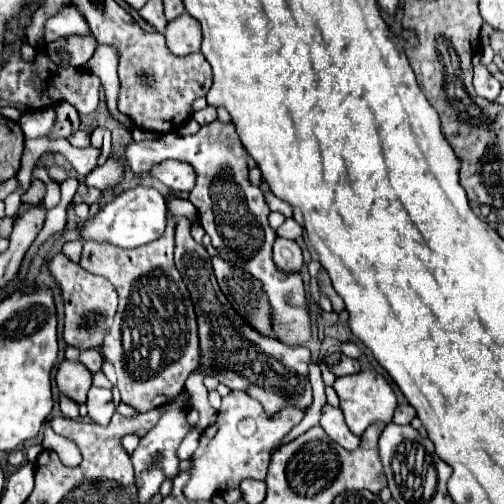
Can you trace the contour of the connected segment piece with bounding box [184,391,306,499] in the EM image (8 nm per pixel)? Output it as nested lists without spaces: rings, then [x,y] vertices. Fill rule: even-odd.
[[[230,391],[222,399],[214,431],[204,431],[200,437],[200,447],[192,455],[192,479],[184,487],[188,499],[210,499],[214,493],[236,489],[242,479],[266,479],[270,453],[280,445],[280,441],[296,427],[306,415],[304,407],[288,405],[278,413],[270,415],[264,411],[260,401],[254,401],[244,391]]]

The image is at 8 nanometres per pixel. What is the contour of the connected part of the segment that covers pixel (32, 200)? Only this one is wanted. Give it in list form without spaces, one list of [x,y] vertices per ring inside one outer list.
[[[33,180],[32,187],[22,195],[22,201],[24,203],[30,203],[30,205],[38,205],[44,197],[44,183],[40,180]]]

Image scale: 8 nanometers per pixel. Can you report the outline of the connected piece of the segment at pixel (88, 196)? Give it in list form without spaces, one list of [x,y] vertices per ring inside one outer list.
[[[78,179],[80,185],[78,191],[74,195],[73,201],[76,203],[86,203],[91,205],[92,203],[99,200],[102,195],[102,191],[88,187],[85,183],[85,179]]]

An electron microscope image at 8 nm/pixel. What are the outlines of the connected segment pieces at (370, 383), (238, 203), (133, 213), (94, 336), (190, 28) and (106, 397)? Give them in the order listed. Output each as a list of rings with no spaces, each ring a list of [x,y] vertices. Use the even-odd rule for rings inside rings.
[[[360,371],[356,375],[338,377],[334,381],[334,389],[340,397],[340,409],[344,413],[344,419],[346,419],[346,423],[354,435],[362,435],[376,421],[382,421],[382,423],[392,421],[392,415],[396,409],[396,395],[392,391],[392,387],[388,385],[388,381],[380,373]]]
[[[216,121],[200,127],[196,135],[176,135],[172,131],[158,139],[146,139],[142,143],[130,141],[124,147],[124,165],[130,167],[136,175],[146,173],[152,163],[160,163],[164,159],[188,161],[194,167],[198,179],[196,187],[192,189],[190,201],[198,209],[198,221],[210,235],[212,245],[222,259],[248,271],[262,283],[272,309],[270,321],[274,337],[290,347],[306,345],[312,337],[312,321],[304,283],[300,275],[284,275],[272,263],[272,243],[276,239],[276,233],[268,225],[270,209],[264,203],[262,191],[248,183],[246,149],[242,147],[234,127]],[[254,215],[256,227],[250,227],[254,225]]]
[[[134,187],[128,191],[122,191],[112,201],[106,203],[102,211],[98,211],[94,217],[90,217],[82,225],[82,241],[94,239],[94,241],[108,241],[124,249],[134,249],[146,243],[152,243],[162,237],[164,229],[168,225],[168,209],[164,197],[154,187]]]
[[[62,253],[52,257],[50,273],[60,283],[62,297],[64,297],[64,313],[66,313],[66,317],[64,317],[64,341],[80,351],[100,349],[106,333],[112,327],[112,319],[116,315],[116,307],[118,307],[116,289],[104,277],[96,277],[96,275],[84,271],[78,263],[70,261]]]
[[[188,13],[180,15],[176,21],[170,21],[164,35],[168,49],[178,57],[186,57],[190,53],[200,51],[200,43],[202,43],[200,23],[192,19]]]
[[[90,387],[87,394],[86,406],[88,417],[98,425],[108,425],[114,415],[114,401],[110,389]]]

